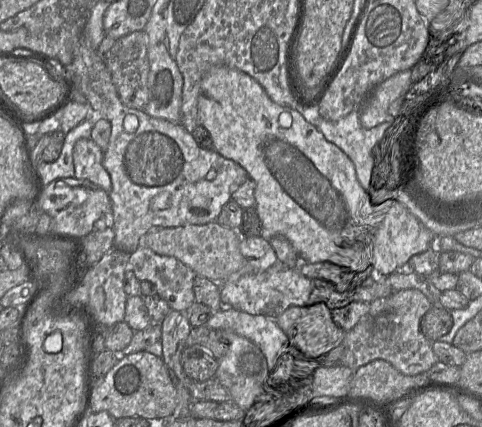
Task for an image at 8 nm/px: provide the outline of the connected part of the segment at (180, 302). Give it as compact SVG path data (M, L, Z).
M140 245L130 253L129 269L140 282L152 283L156 293L168 303L171 310L186 311L195 302L193 290L195 272L177 258L160 255L149 247Z

